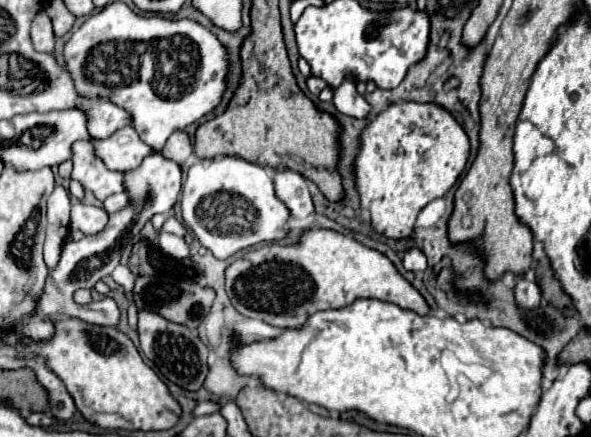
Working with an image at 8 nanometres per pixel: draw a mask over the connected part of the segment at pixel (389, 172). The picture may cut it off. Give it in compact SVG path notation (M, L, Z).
M393 103L383 113L367 123L361 133L359 153L355 157L355 187L359 191L361 207L371 213L371 227L391 239L405 239L413 235L413 225L419 211L433 199L443 197L459 179L469 157L469 139L463 127L439 105L427 103Z

